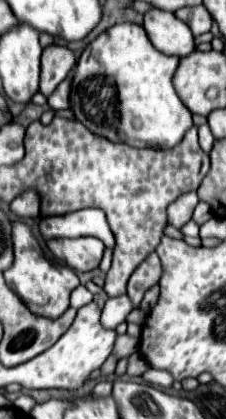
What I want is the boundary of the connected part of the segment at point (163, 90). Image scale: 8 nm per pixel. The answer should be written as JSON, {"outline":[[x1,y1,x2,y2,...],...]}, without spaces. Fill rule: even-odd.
{"outline":[[122,23,114,25,102,35,98,35,82,53,74,75,70,91,70,111,74,119,80,121,94,135,108,139,112,143,126,143,130,147,142,149,172,149,176,147,186,131,194,125,188,107,182,103,174,89,174,73,180,65,178,57,162,55,148,39,142,25]]}

